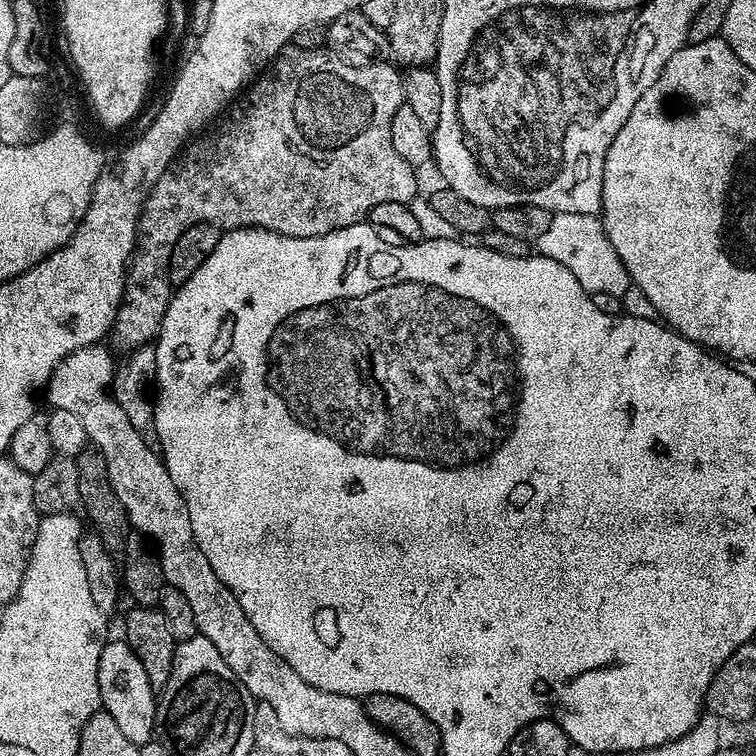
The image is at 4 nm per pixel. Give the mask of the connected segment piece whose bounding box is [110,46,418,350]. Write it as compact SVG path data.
M295 46L281 48L280 53L267 65L263 75L253 79L247 91L227 109L226 115L219 121L220 128L214 129L213 132L205 131L203 134L197 135L168 165L168 169L160 175L158 182L152 188L144 203L144 211L140 213L136 250L128 264L128 274L124 277L124 298L120 301L120 309L116 315L116 320L112 323L110 340L113 340L118 347L124 348L123 350L131 350L140 348L143 344L153 343L159 337L160 327L164 321L170 299L168 282L170 254L174 250L174 242L178 242L178 238L190 226L215 224L221 230L266 228L279 233L280 236L325 236L331 232L342 230L346 226L361 223L368 217L370 210L374 210L374 206L378 206L381 202L408 204L417 199L417 169L408 164L406 158L401 158L398 150L394 150L394 142L390 142L390 122L394 120L394 114L398 114L398 110L404 103L404 77L401 69L395 63L350 64L327 47L318 50L302 50Z

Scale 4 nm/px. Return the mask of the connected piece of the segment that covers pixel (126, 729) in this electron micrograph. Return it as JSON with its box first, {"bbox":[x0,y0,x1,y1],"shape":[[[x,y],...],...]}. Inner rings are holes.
{"bbox":[98,639,157,746],"shape":[[[109,639],[98,658],[98,690],[103,711],[114,718],[114,722],[122,729],[125,738],[130,738],[137,746],[153,743],[157,735],[156,705],[157,693],[150,686],[150,678],[146,678],[146,670],[142,662],[138,662],[138,654],[130,650],[127,640]]]}

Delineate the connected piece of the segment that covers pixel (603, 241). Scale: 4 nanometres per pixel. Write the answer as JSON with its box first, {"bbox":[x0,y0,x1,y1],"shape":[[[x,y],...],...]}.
{"bbox":[534,213,632,298],"shape":[[[555,213],[550,222],[550,230],[539,235],[534,241],[534,248],[539,255],[553,258],[571,270],[584,292],[610,293],[622,298],[632,288],[631,276],[610,245],[603,221],[597,215]]]}

